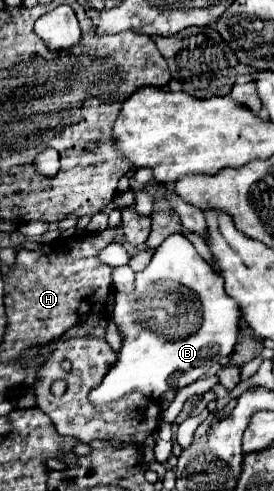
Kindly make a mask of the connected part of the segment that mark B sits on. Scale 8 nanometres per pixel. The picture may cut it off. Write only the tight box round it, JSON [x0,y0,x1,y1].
[87,232,241,406]

